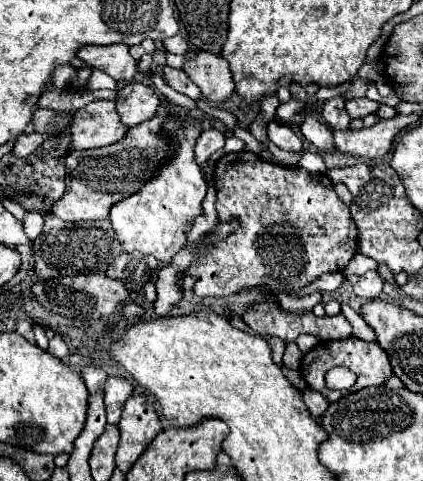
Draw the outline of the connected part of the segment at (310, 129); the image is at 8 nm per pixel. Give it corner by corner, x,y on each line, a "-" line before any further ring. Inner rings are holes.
309,113
303,121
303,135
307,141
311,141
317,149
321,151
333,151
333,141
331,141
331,129
317,121
313,113

